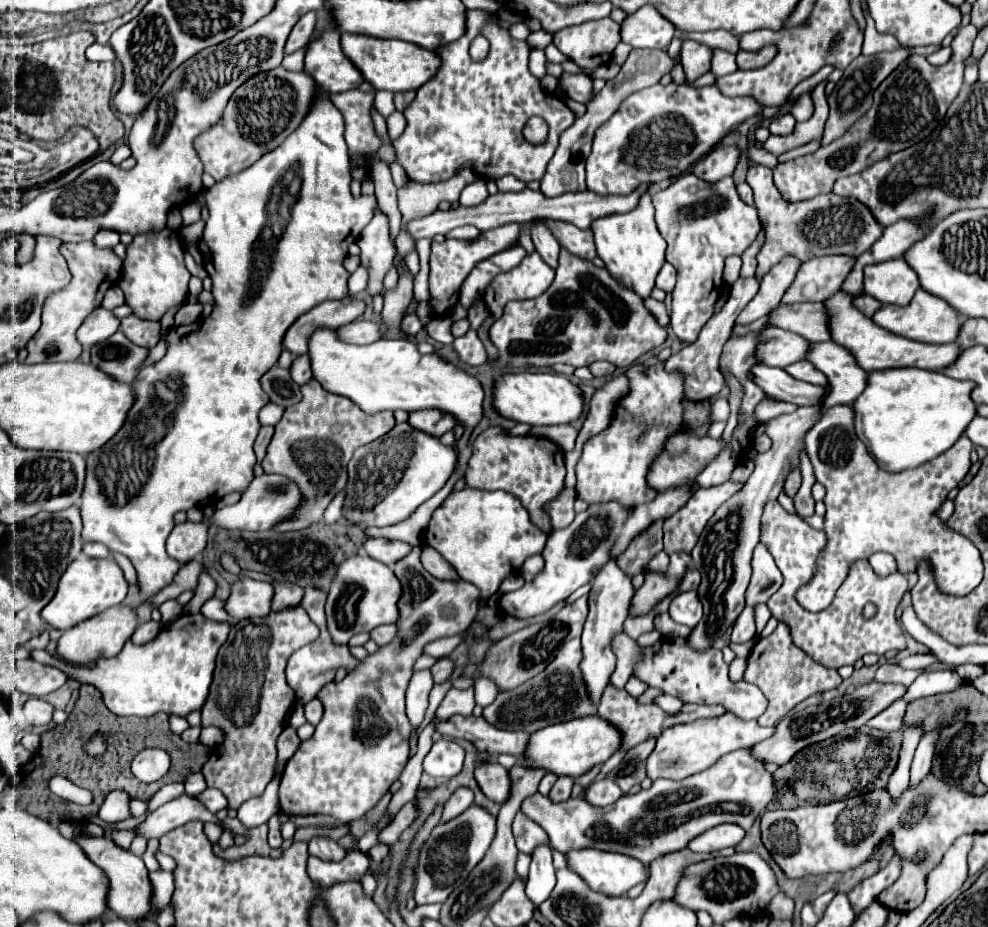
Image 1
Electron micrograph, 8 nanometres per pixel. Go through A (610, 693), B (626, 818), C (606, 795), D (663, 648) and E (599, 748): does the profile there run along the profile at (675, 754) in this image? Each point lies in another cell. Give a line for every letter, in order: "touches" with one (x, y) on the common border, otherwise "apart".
A: touches (691, 721)
B: touches (704, 769)
C: apart
D: touches (740, 717)
E: apart

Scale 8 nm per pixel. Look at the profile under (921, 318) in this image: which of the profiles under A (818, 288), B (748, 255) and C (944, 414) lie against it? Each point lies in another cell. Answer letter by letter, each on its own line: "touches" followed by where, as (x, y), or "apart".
A: apart
B: apart
C: apart

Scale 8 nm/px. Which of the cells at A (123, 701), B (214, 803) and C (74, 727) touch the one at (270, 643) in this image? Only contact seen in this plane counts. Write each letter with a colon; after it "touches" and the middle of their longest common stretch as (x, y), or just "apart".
A: touches (214, 667)
B: touches (221, 793)
C: touches (207, 759)

